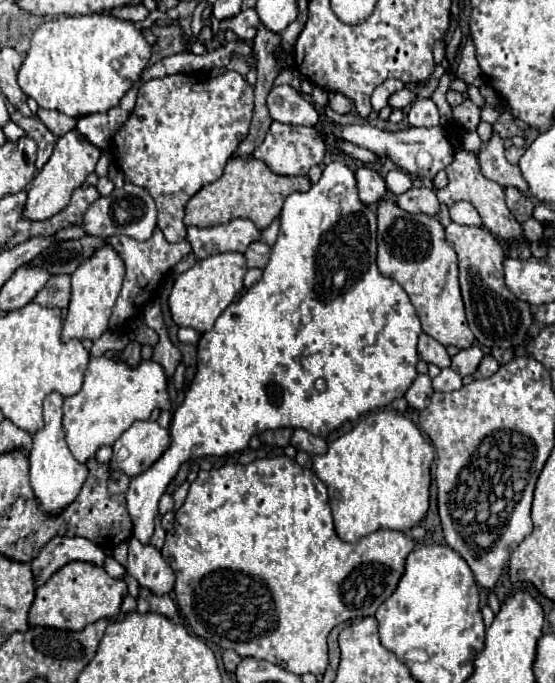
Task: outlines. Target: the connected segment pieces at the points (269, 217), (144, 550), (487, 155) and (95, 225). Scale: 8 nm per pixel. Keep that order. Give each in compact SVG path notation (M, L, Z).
M230 158L224 174L206 186L202 186L186 204L186 226L210 228L226 224L234 218L246 218L256 224L258 230L270 226L270 222L280 214L286 196L292 192L306 192L310 188L308 176L278 176L262 160L254 158Z
M136 538L128 540L128 574L138 580L140 586L150 588L150 592L172 592L174 572L164 562L160 552L150 544L140 544Z
M498 132L492 134L490 138L490 144L484 144L478 152L478 164L480 164L480 172L500 184L500 186L516 186L518 190L528 190L528 184L526 180L522 178L520 174L520 168L516 164L510 164L506 158L504 158L504 150L500 148L500 136Z
M124 184L122 188L116 188L110 196L98 198L90 208L84 212L82 228L90 236L102 236L110 238L114 234L124 234L134 240L148 240L156 228L156 206L152 196L134 184Z

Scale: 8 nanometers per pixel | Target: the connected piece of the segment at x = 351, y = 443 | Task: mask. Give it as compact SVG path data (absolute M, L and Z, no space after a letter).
M376 410L364 416L354 430L334 440L326 454L314 456L312 470L328 488L336 534L344 542L358 542L376 530L408 532L414 526L422 526L422 520L430 508L430 466L434 454L434 446L422 436L412 420L390 410Z

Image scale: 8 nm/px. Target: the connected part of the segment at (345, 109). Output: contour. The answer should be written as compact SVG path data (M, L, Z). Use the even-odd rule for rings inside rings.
M330 92L328 98L330 98L330 108L332 108L334 112L338 112L338 114L350 114L352 102L350 102L346 96L342 96L342 94L338 94L338 92Z

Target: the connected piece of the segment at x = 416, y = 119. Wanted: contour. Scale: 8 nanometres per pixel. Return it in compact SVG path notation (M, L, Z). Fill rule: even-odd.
M426 98L426 100L416 100L410 110L408 110L408 122L410 126L438 126L440 124L440 114L436 104Z

